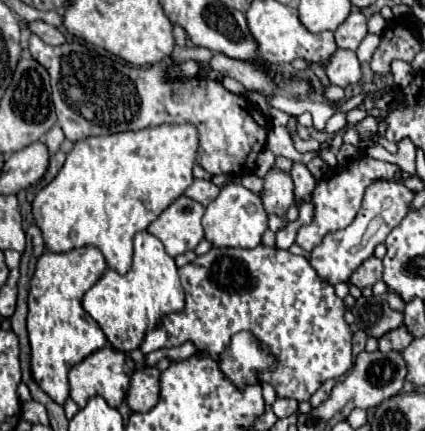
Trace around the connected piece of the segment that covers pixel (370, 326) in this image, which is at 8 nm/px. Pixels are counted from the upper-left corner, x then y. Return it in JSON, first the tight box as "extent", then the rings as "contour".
{"extent":[352,296,404,338],"contour":[[[384,296],[358,298],[356,306],[352,308],[352,314],[356,318],[356,326],[372,338],[382,338],[404,322],[404,316],[400,312],[394,312]]]}

